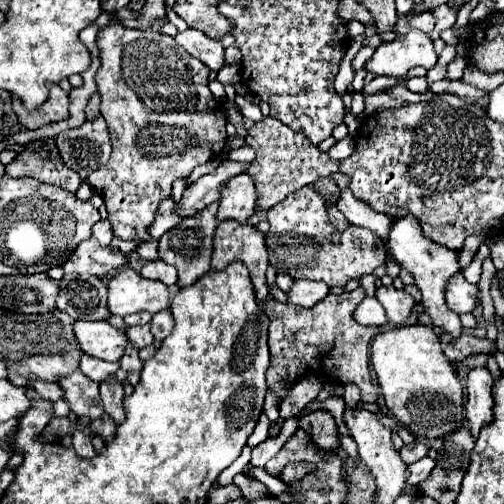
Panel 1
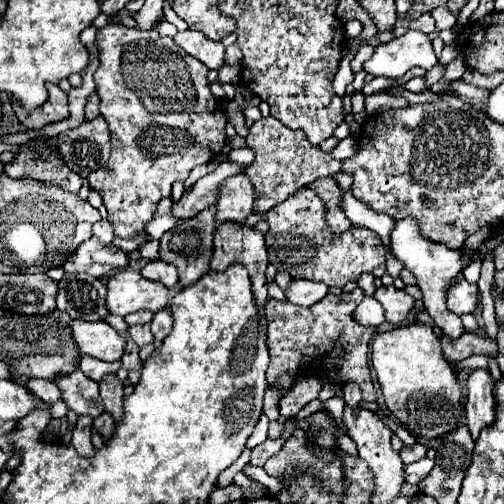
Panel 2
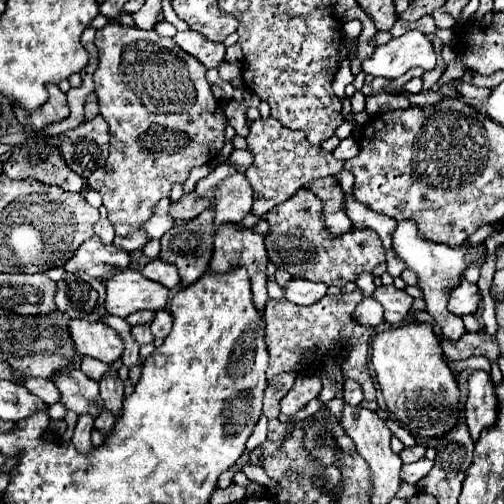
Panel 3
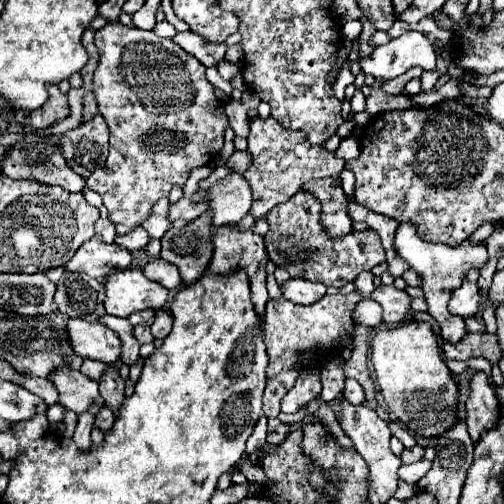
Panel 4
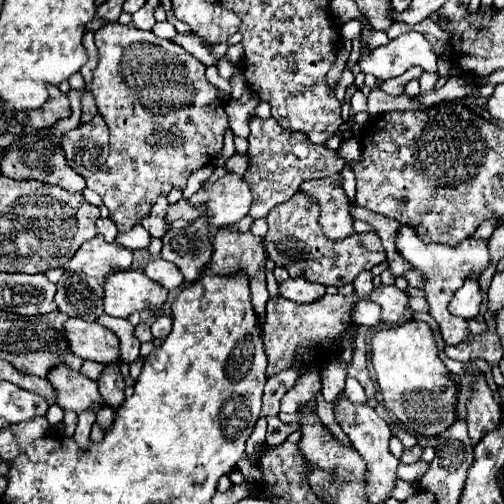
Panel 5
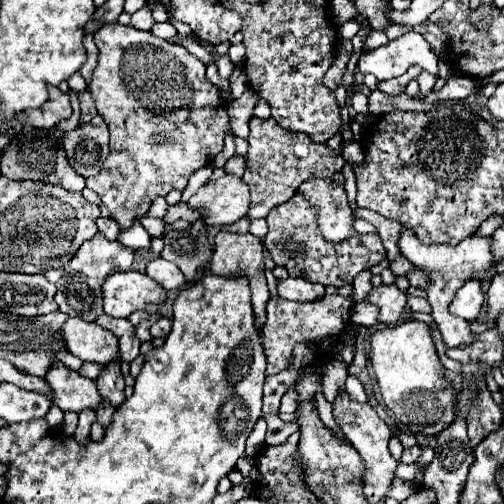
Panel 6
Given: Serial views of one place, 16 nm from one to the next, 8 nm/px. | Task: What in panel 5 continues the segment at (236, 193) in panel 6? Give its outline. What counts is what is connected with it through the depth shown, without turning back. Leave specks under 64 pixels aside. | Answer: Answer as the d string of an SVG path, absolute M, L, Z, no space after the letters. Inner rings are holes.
M228 174L206 188L200 188L192 198L192 206L204 206L204 214L208 216L208 224L212 226L228 226L238 222L248 214L250 208L250 188L248 184L236 176Z

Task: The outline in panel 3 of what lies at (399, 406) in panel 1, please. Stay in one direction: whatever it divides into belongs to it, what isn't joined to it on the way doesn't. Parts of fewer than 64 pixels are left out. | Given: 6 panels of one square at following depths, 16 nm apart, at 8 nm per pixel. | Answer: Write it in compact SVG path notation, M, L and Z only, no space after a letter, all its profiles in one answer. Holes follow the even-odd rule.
M410 322L400 328L378 332L372 338L372 364L388 410L402 426L422 438L442 436L460 422L460 388L442 358L442 348L430 324Z

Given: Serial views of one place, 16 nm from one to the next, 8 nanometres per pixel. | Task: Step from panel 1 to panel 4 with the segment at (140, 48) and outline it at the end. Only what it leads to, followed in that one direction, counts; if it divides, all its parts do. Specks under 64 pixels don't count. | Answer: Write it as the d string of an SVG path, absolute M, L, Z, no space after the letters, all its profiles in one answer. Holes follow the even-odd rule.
M108 22L104 28L96 30L96 46L100 62L94 70L92 92L110 128L110 156L106 168L94 172L86 180L86 186L102 196L108 218L116 224L118 234L126 234L144 222L144 216L152 212L152 204L156 204L160 196L168 196L172 186L184 186L194 168L216 160L224 144L228 118L222 102L214 94L214 86L204 76L206 66L174 40L160 38L152 30L146 32L120 22Z

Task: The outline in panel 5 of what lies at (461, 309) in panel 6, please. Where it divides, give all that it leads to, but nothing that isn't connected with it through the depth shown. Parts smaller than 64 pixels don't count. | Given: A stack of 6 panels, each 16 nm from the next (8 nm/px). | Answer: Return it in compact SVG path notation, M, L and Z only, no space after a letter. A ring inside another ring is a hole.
M466 280L462 288L456 290L448 310L454 316L460 316L464 320L474 320L480 314L480 306L484 302L484 292L478 286L478 280Z

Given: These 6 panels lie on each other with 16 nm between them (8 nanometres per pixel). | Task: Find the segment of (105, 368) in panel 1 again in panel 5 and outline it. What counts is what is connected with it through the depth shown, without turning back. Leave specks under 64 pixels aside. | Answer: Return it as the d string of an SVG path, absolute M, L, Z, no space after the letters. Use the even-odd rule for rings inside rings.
M86 360L86 362L82 364L82 368L80 368L80 372L82 372L84 376L92 378L92 380L98 380L98 376L102 374L102 370L104 370L104 364L98 364L98 362L90 362L90 360Z

